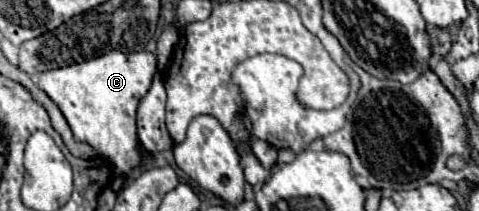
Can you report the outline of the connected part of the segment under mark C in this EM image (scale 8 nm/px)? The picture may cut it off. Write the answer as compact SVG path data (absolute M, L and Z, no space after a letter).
M110 51L90 61L74 63L62 69L40 73L38 87L60 107L74 139L88 143L100 157L104 157L112 171L126 175L150 157L142 155L136 137L136 109L140 99L148 93L156 73L156 53L120 53Z

